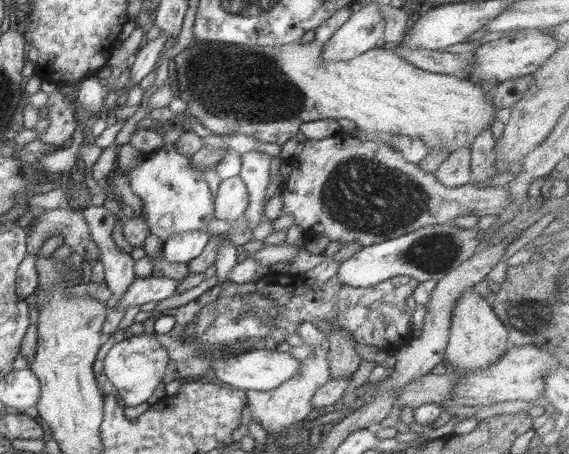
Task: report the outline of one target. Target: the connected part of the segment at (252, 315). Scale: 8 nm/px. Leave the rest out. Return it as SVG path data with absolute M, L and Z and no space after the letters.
M269 271L257 282L237 284L226 280L214 287L207 288L199 298L177 308L163 310L143 322L118 329L96 354L93 361L93 372L104 396L111 395L119 400L117 390L111 382L105 382L108 376L104 372L104 358L107 352L123 340L147 334L154 338L167 350L169 364L165 376L155 389L155 402L166 395L165 384L171 380L181 380L185 376L205 376L212 379L211 361L219 357L243 354L255 349L276 350L287 335L296 332L299 321L316 324L319 320L337 325L350 332L360 345L378 346L390 354L408 345L412 339L412 314L405 300L412 296L419 281L413 277L402 275L379 282L371 288L353 288L345 286L331 277L322 286L312 289L305 284L303 274L293 275L289 272L277 273Z

